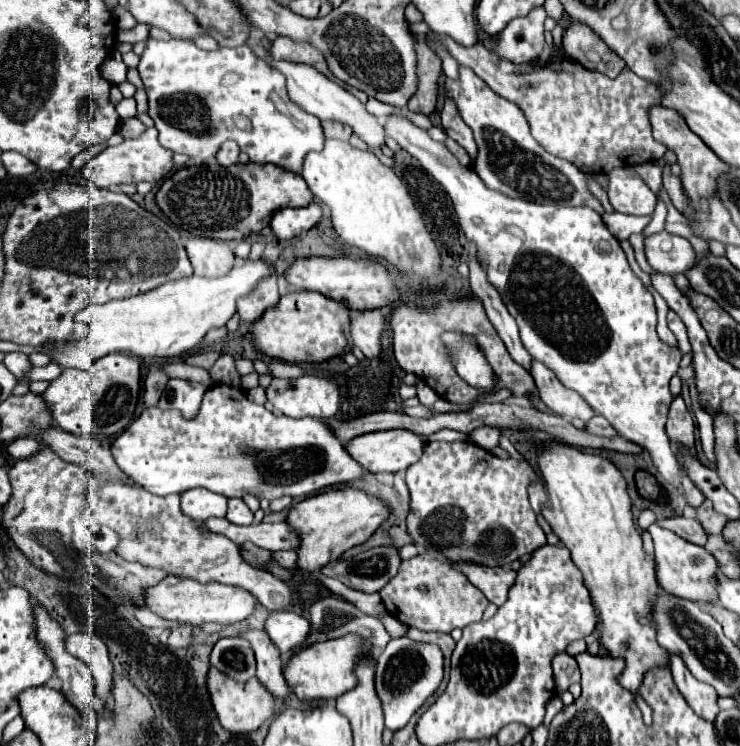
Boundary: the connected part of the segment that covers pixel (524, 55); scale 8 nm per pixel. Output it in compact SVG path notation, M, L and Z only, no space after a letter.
M533 8L531 14L523 18L515 18L507 24L507 28L497 34L497 54L515 64L531 62L539 58L545 38L543 38L543 22L547 14L545 8Z

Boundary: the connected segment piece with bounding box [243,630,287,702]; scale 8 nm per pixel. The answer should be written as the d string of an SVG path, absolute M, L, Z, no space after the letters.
M249 630L243 634L245 640L251 642L255 658L257 658L257 678L279 698L281 702L287 700L285 696L285 686L283 686L283 664L281 664L281 654L279 648L267 638L263 630Z

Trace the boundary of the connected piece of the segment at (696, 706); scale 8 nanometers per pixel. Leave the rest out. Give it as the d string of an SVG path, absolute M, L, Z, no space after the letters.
M671 656L669 668L673 674L675 686L679 688L679 692L687 700L687 704L695 710L695 714L707 722L715 722L715 718L719 714L719 706L717 706L719 696L717 696L715 688L693 678L693 674L687 670L687 666L681 662L679 656Z

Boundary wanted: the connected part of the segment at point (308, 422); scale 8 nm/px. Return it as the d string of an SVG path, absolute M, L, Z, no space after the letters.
M215 384L205 392L199 414L193 420L183 418L183 414L179 414L177 410L145 408L141 416L115 438L111 452L117 466L131 480L157 496L181 494L185 490L203 486L227 498L241 498L243 494L253 494L267 500L281 496L297 498L365 476L365 470L341 448L341 442L323 420L273 416L269 410L265 410L265 406L249 402L243 390L225 384Z

